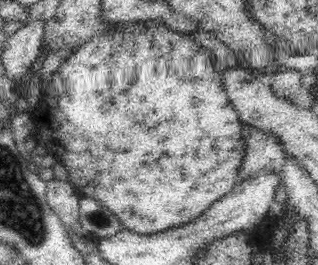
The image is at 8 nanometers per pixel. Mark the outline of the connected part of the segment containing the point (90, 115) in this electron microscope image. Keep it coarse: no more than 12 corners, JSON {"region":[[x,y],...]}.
{"region":[[162,21],[78,47],[30,113],[151,235],[239,182],[216,57]]}

